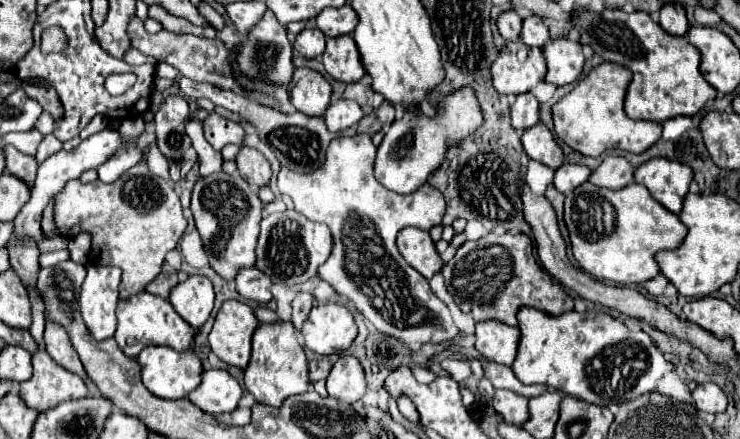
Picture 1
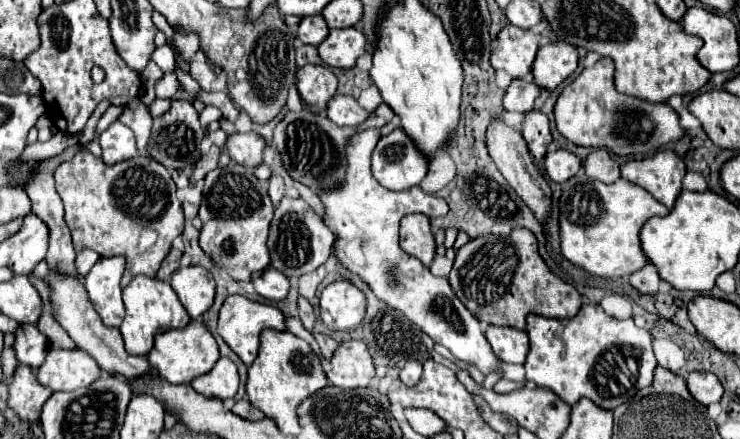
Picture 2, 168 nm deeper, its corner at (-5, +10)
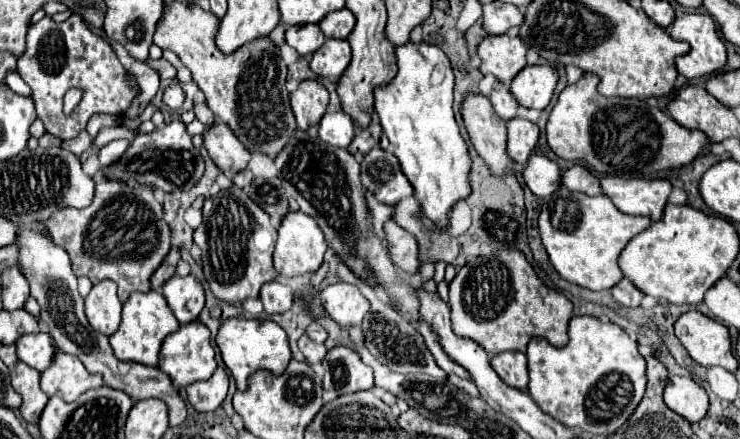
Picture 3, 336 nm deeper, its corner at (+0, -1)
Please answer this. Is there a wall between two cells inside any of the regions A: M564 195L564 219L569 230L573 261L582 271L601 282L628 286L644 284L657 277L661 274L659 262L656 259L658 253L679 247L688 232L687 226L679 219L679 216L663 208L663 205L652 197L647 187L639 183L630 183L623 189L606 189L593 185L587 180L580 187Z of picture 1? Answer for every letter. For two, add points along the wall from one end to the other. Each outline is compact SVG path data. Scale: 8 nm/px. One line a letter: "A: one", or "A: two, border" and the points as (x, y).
A: one

